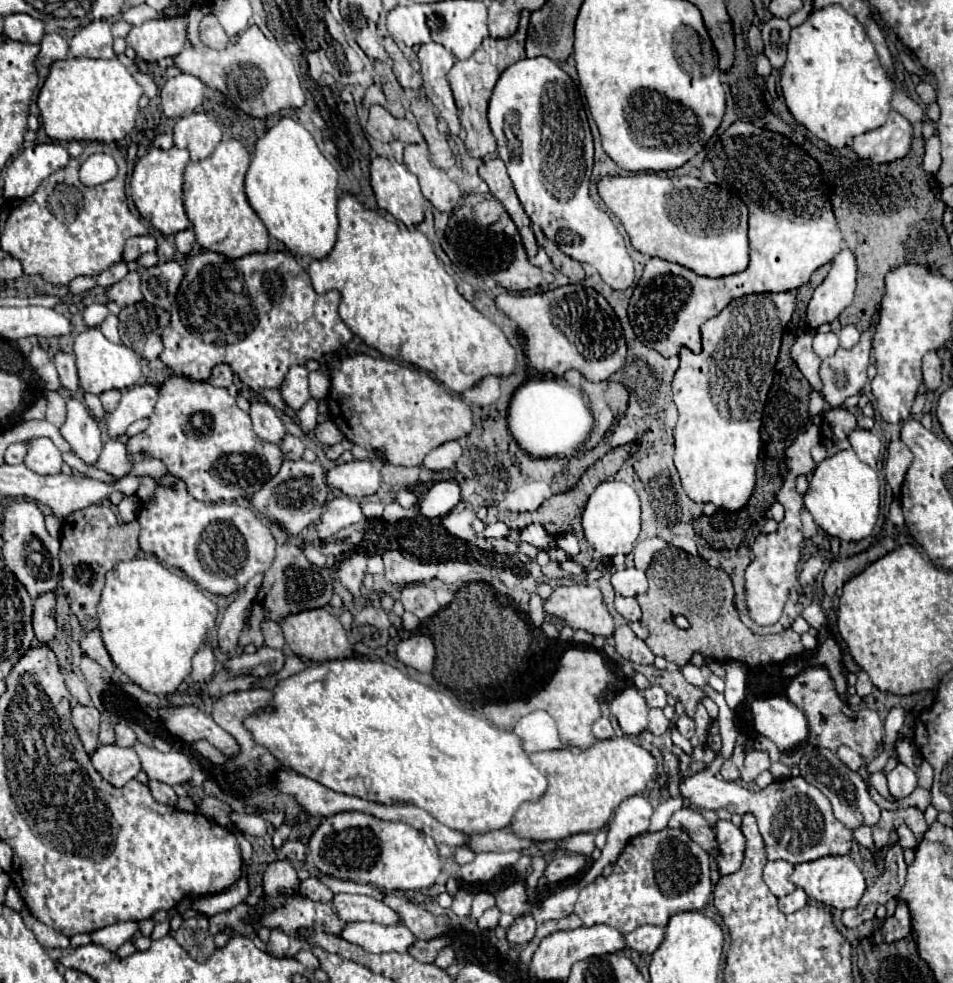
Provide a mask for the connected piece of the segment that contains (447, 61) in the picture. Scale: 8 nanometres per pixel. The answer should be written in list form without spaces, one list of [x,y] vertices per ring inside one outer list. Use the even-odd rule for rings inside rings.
[[[430,41],[420,47],[418,59],[420,59],[420,67],[422,67],[420,73],[424,79],[426,97],[438,109],[440,117],[448,123],[450,137],[456,139],[460,133],[460,121],[458,121],[458,109],[454,105],[452,91],[450,91],[450,83],[446,79],[456,57],[450,51],[446,51],[442,45]]]

